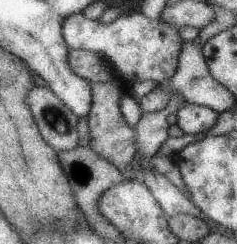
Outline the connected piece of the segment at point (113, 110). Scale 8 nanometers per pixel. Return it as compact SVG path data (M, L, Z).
M114 81L91 82L91 92L93 93L93 102L87 115L90 137L88 146L122 171L126 167L132 166L132 161L134 161L138 149L135 145L137 141L135 129L126 123L119 108L120 88L116 86Z

